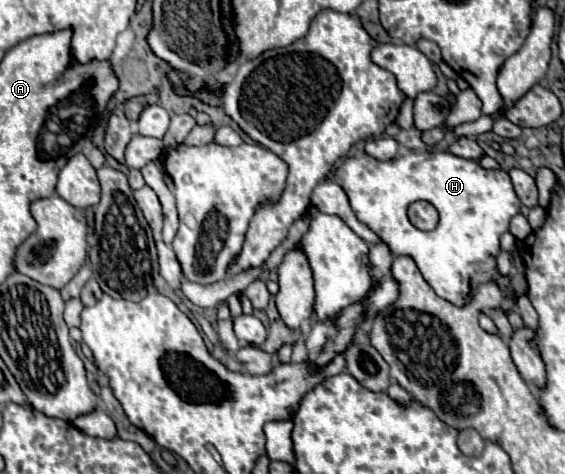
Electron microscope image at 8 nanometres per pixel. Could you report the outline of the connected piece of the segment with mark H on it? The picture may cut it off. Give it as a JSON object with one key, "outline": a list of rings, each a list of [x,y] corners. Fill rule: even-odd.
{"outline":[[[406,151],[404,155],[390,161],[380,161],[364,153],[360,157],[344,159],[336,169],[334,179],[346,191],[358,221],[368,225],[390,247],[394,255],[412,257],[422,277],[436,291],[436,295],[454,305],[468,303],[470,293],[478,283],[496,277],[500,235],[508,231],[510,219],[520,213],[522,205],[506,171],[486,171],[478,165],[478,161],[456,157],[448,151]],[[418,199],[426,199],[438,209],[440,221],[434,231],[420,231],[410,223],[406,211]]]}

